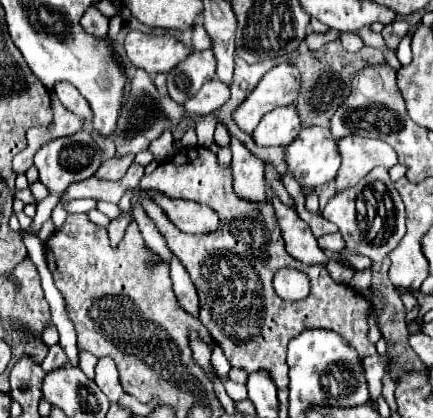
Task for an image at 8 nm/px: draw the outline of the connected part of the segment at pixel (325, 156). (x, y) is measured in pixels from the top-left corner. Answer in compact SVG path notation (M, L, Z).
M302 128L292 144L286 148L288 170L302 186L318 188L334 180L340 168L338 142L328 128Z

